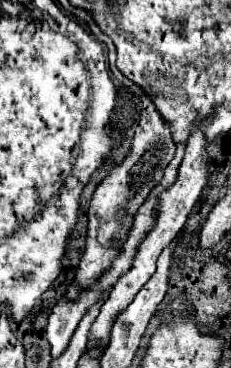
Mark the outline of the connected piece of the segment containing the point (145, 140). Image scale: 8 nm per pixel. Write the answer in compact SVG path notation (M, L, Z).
M144 97L142 101L144 111L140 113L138 127L132 137L132 147L126 153L124 161L116 165L96 187L90 207L88 207L88 233L86 233L86 247L80 257L80 265L76 269L74 285L68 287L68 295L76 297L80 287L88 287L98 279L98 275L106 269L110 269L112 259L118 255L122 243L128 237L128 231L132 227L132 217L138 211L138 207L146 201L152 187L162 179L162 173L170 159L176 153L176 145L170 137L170 129L164 125L162 117L158 115L154 103Z

